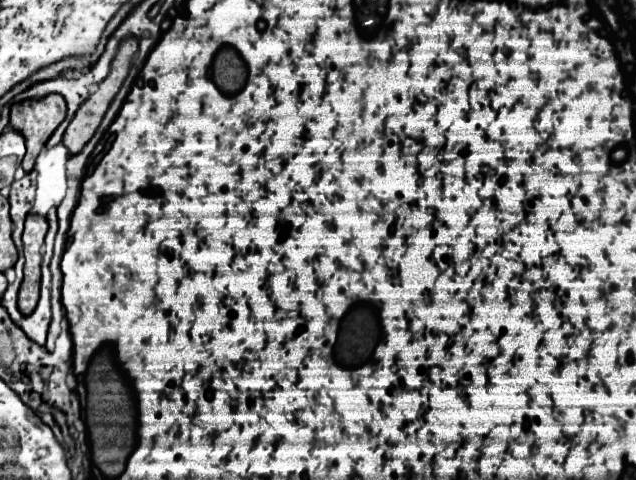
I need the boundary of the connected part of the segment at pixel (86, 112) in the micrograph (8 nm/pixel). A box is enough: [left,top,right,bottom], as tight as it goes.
[63,36,139,154]

